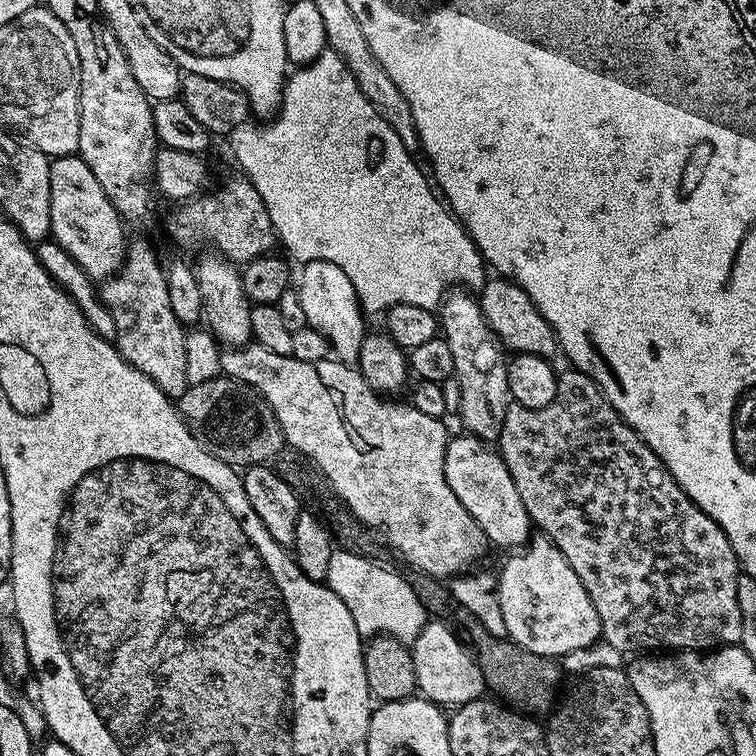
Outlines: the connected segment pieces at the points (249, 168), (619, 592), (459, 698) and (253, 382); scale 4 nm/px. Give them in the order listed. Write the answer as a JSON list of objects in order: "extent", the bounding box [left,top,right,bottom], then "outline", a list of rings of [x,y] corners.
[{"extent":[230,50,486,314],"outline":[[[331,50],[324,51],[313,64],[305,64],[297,67],[287,77],[284,86],[284,95],[280,102],[278,115],[265,128],[259,128],[253,122],[246,122],[233,130],[230,143],[232,143],[232,156],[240,163],[243,175],[258,190],[258,198],[262,198],[262,206],[266,206],[266,214],[272,223],[272,229],[276,231],[277,241],[289,252],[287,255],[293,261],[301,260],[304,266],[312,266],[315,260],[321,260],[321,265],[331,266],[339,270],[354,286],[357,296],[360,298],[363,311],[371,314],[383,313],[395,304],[409,304],[410,306],[422,306],[433,310],[439,309],[445,299],[447,290],[451,284],[461,284],[464,290],[479,290],[486,283],[486,265],[484,257],[476,249],[476,243],[464,231],[463,224],[452,215],[447,203],[438,195],[437,189],[430,183],[429,177],[412,161],[413,153],[404,145],[402,138],[386,126],[386,118],[382,118],[370,106],[366,94],[358,90],[358,82],[354,82],[354,74],[350,74],[344,67],[342,58]]]},{"extent":[498,371,742,654],"outline":[[[578,371],[567,372],[561,376],[556,377],[556,393],[554,394],[554,402],[550,402],[550,406],[545,408],[539,408],[538,410],[530,410],[526,406],[521,404],[509,403],[506,410],[506,418],[502,422],[502,430],[500,431],[500,439],[498,441],[498,451],[502,459],[506,462],[506,470],[510,470],[510,478],[514,478],[514,486],[518,486],[518,495],[522,498],[522,506],[526,506],[526,514],[533,522],[533,525],[537,529],[541,528],[543,535],[554,546],[558,546],[558,550],[562,550],[562,554],[566,558],[566,562],[570,562],[570,566],[574,566],[574,574],[578,574],[578,582],[582,582],[582,586],[586,586],[586,594],[590,594],[590,602],[594,602],[594,610],[598,610],[598,618],[600,619],[600,635],[602,640],[609,643],[610,646],[614,646],[615,650],[622,652],[623,654],[640,654],[645,650],[715,650],[721,646],[736,646],[742,641],[742,610],[738,606],[738,578],[742,574],[742,569],[738,561],[734,550],[730,546],[730,542],[726,538],[726,534],[718,526],[718,522],[714,522],[714,518],[710,518],[706,515],[702,509],[699,508],[684,491],[682,491],[678,485],[676,485],[676,479],[672,477],[666,470],[666,466],[660,459],[654,454],[654,450],[650,446],[646,446],[644,441],[640,439],[629,424],[625,424],[624,419],[613,410],[610,406],[608,399],[600,392],[600,387],[594,383],[594,381]]]},{"extent":[410,622,486,706],"outline":[[[444,622],[425,623],[422,631],[416,635],[416,639],[411,641],[410,649],[414,672],[417,674],[419,695],[441,706],[447,704],[459,706],[468,704],[471,700],[481,699],[485,695],[486,685],[482,670],[476,665],[475,655],[465,647],[461,637],[451,627],[449,628],[444,625]]]},{"extent":[220,342,489,578],"outline":[[[252,342],[243,348],[221,351],[220,370],[223,375],[241,380],[260,393],[270,406],[287,447],[300,452],[305,461],[315,465],[353,517],[369,530],[384,535],[388,539],[387,547],[400,552],[406,563],[428,575],[425,577],[451,578],[463,573],[467,564],[482,559],[484,551],[489,551],[484,531],[474,522],[466,506],[454,498],[454,490],[450,490],[446,482],[444,459],[450,431],[443,419],[430,418],[408,402],[391,404],[388,401],[391,399],[368,385],[359,367],[335,358],[300,361],[292,355],[274,354],[274,350]]]}]

